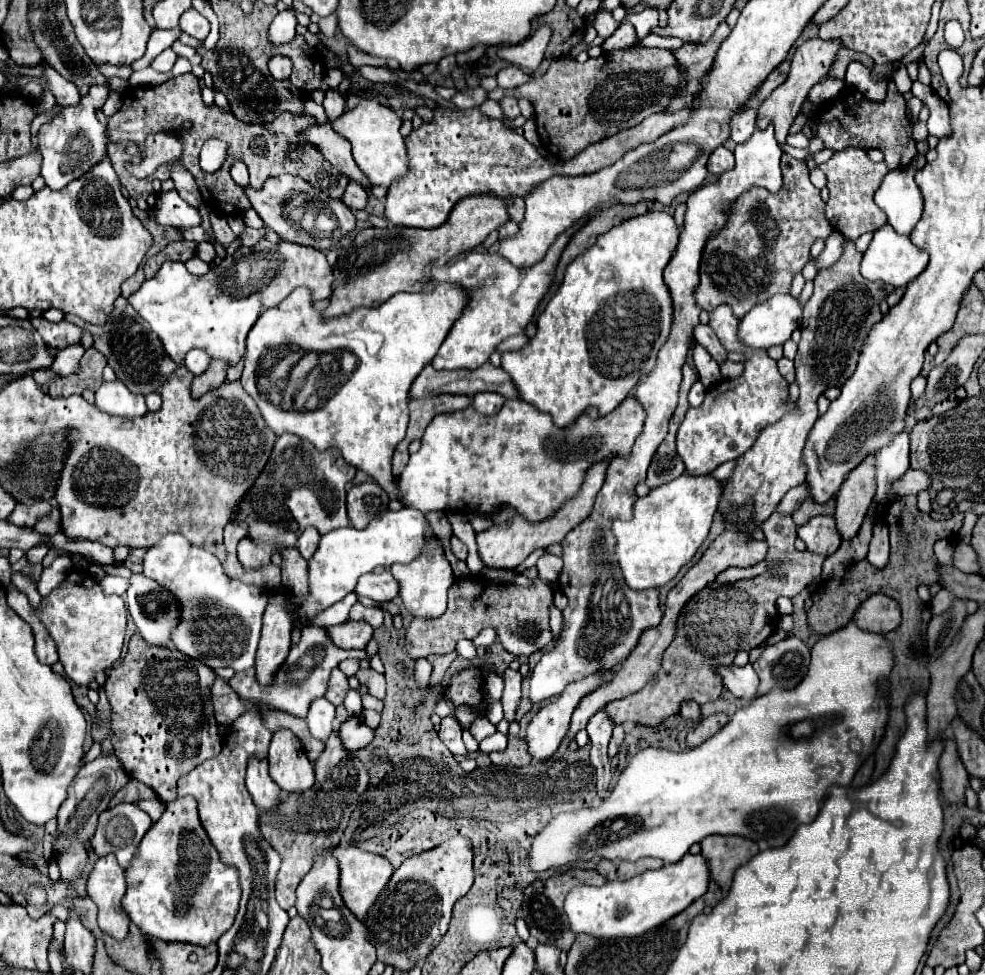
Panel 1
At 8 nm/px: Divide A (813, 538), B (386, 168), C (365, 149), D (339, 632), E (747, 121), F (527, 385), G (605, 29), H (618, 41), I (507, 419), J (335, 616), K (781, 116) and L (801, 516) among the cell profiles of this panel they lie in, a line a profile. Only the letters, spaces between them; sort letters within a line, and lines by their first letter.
A
B C
D
E
F
G
H
I
J
K
L

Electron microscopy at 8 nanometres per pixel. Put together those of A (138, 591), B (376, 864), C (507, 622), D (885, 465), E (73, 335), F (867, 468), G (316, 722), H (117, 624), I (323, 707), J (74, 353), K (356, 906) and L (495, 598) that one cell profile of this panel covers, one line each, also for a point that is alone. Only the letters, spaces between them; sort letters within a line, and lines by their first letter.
A
B K
C L
D
E
F
G I
H
J

